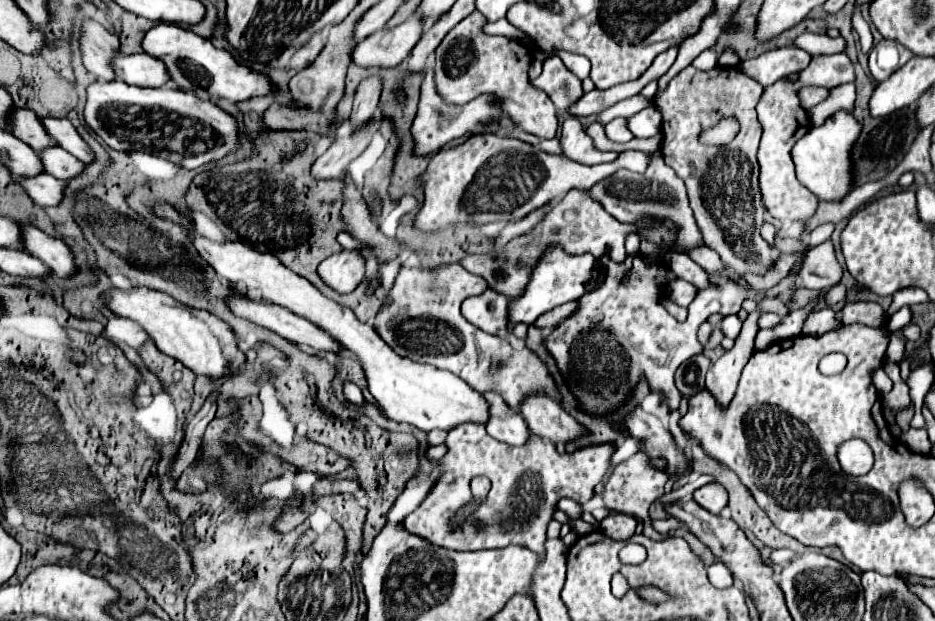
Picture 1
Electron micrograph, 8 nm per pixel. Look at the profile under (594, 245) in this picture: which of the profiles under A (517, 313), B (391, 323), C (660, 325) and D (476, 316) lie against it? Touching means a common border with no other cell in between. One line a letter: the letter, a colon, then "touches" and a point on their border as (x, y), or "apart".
A: touches (542, 258)
B: touches (474, 273)
C: touches (612, 260)
D: touches (499, 294)

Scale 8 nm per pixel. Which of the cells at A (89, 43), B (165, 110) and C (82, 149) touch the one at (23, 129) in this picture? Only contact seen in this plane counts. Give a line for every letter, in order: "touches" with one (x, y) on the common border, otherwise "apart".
A: apart
B: apart
C: touches (49, 133)

